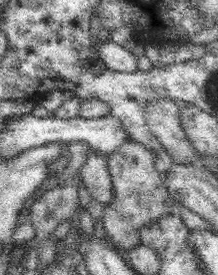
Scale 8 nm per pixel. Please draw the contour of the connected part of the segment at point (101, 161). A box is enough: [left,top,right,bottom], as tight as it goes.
[76,151,113,206]

